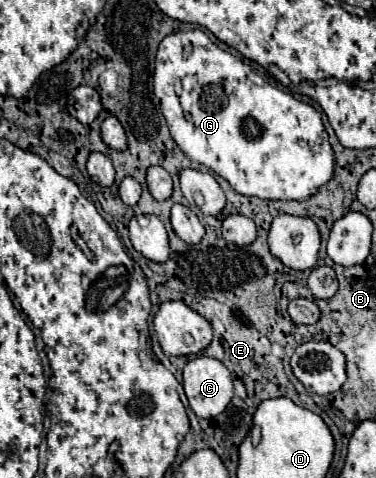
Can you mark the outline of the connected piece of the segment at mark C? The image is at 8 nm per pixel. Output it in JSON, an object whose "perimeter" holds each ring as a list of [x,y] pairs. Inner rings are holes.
{"perimeter":[[[198,356],[186,364],[182,386],[198,418],[222,414],[234,396],[232,374],[220,360],[208,356]]]}

